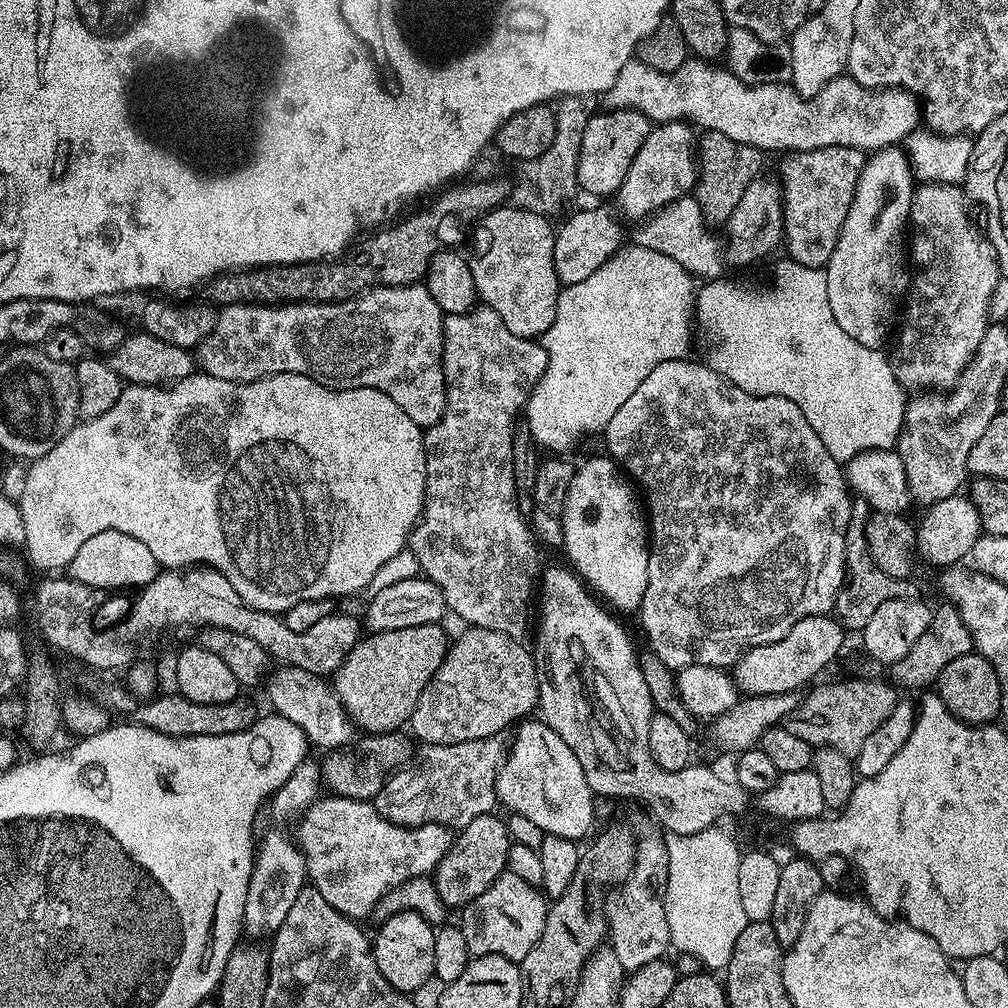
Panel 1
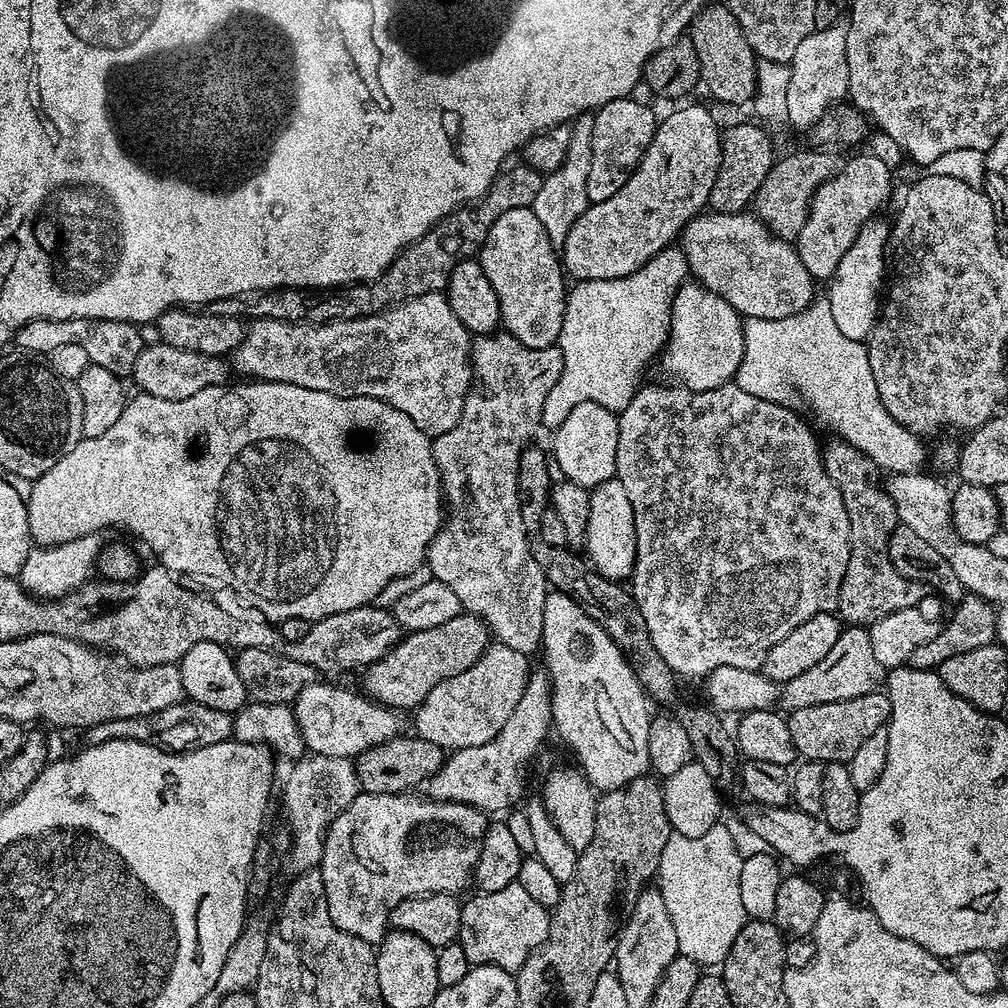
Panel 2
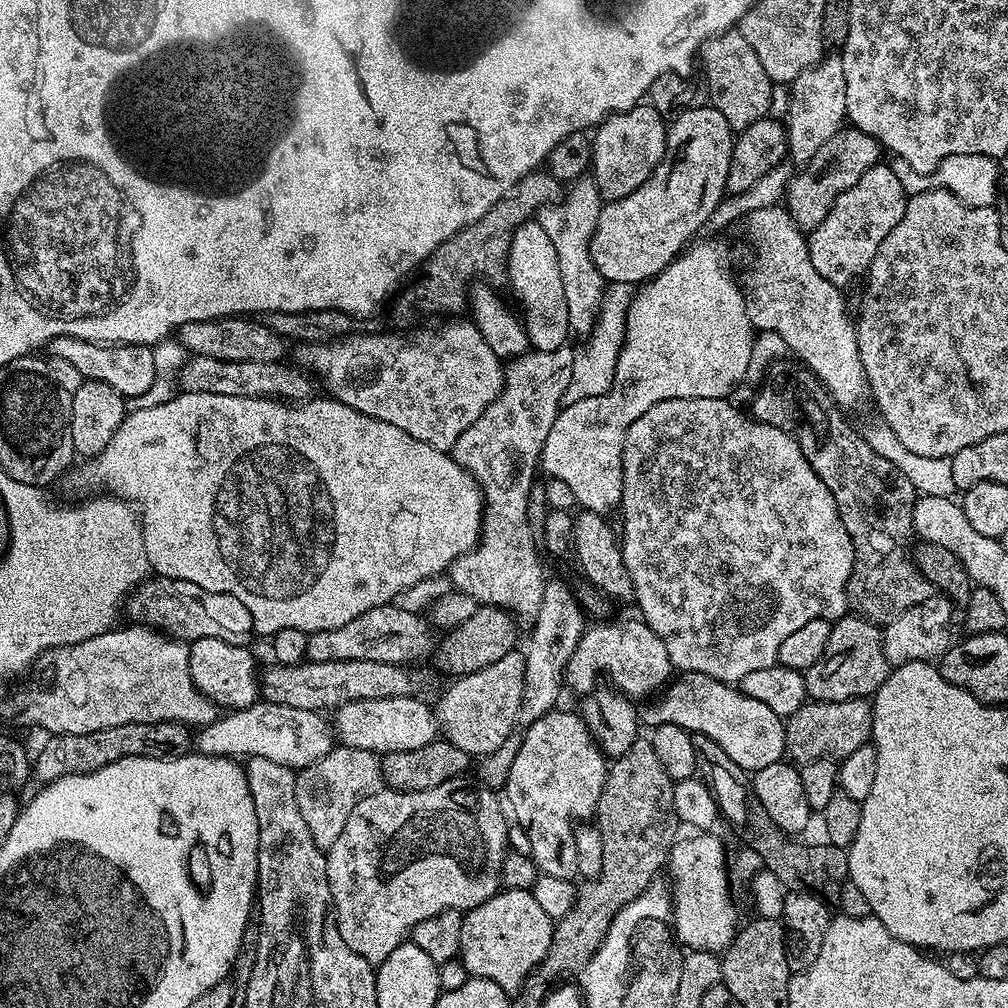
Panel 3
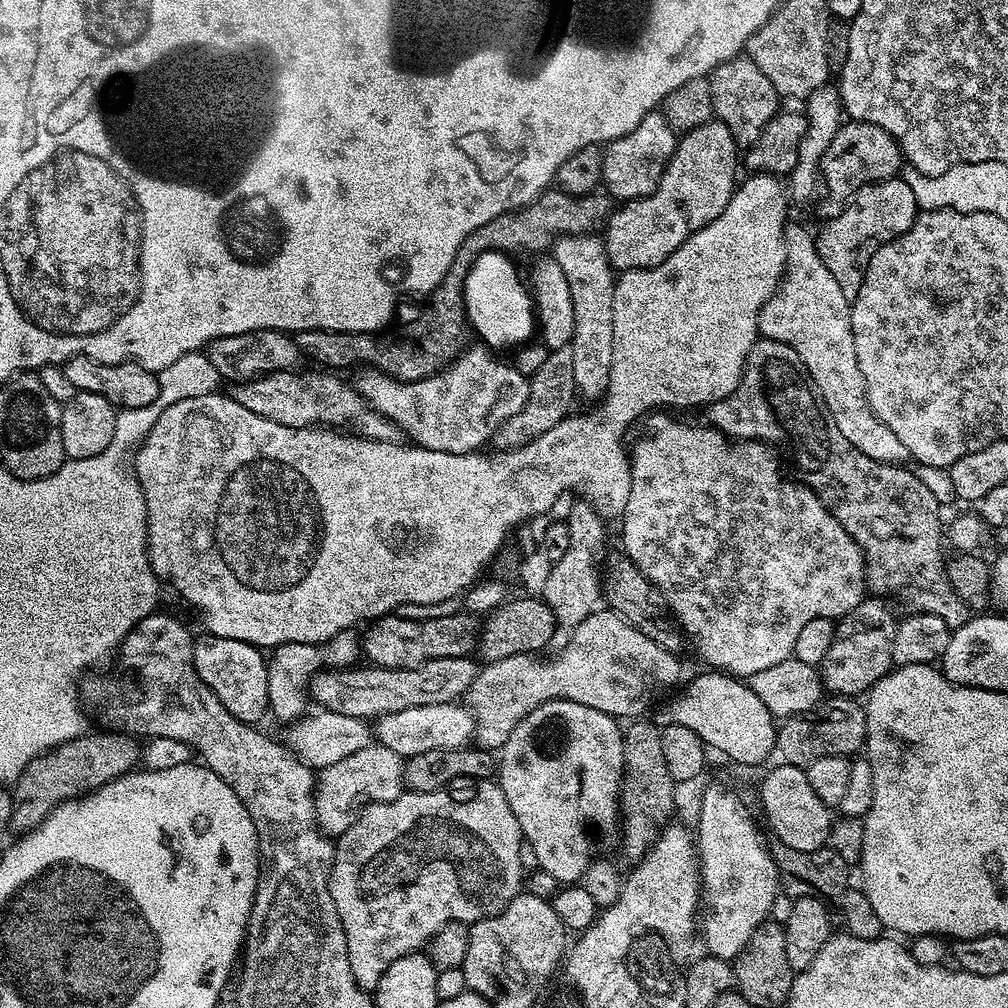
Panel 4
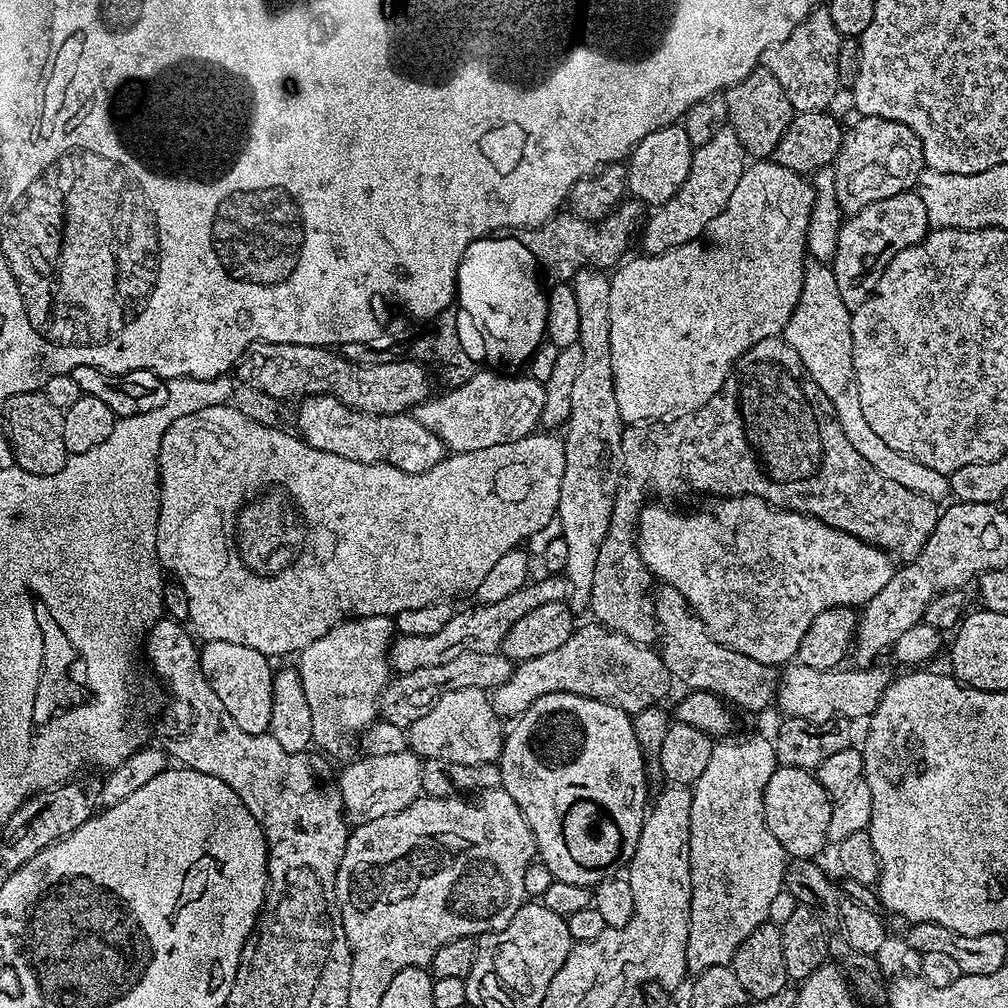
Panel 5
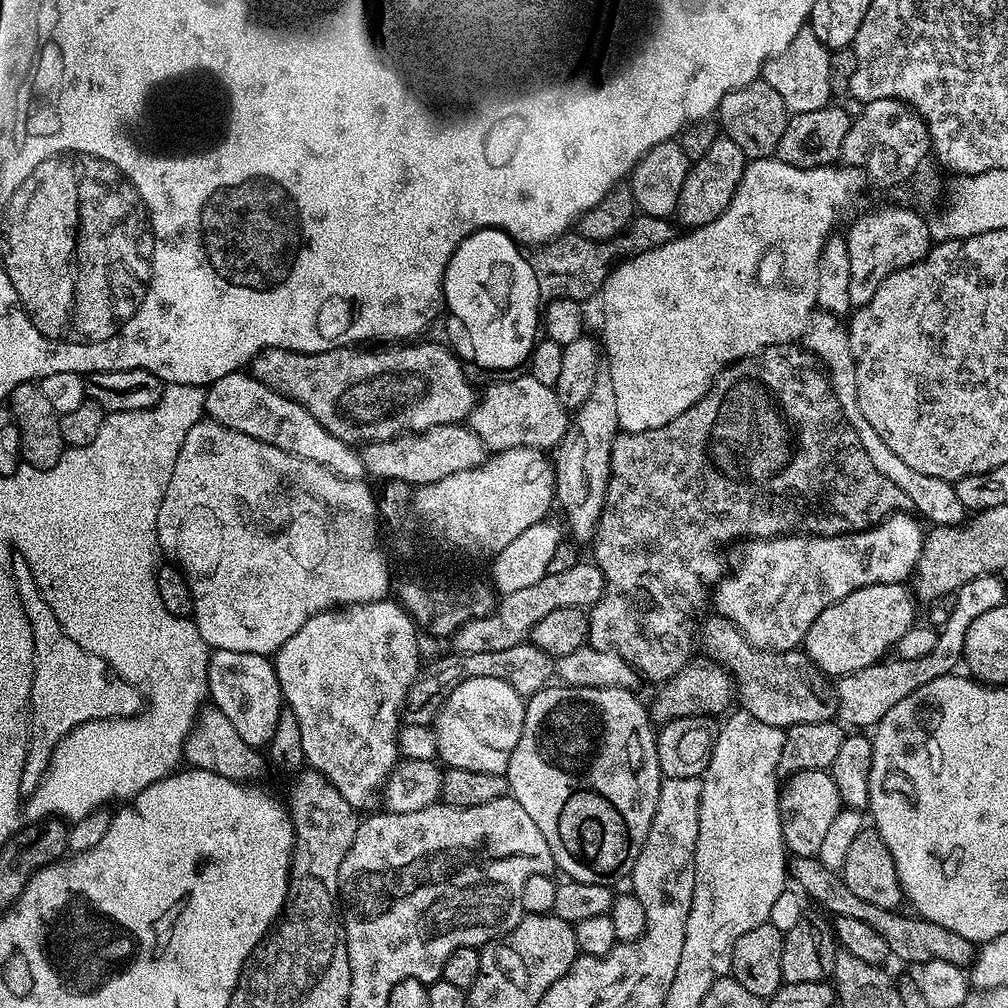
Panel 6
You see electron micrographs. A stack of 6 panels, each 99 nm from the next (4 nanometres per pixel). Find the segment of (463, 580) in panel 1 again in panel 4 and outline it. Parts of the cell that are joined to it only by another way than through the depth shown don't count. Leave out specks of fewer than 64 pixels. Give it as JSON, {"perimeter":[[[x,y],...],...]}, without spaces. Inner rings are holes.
{"perimeter":[[[571,347],[549,351],[546,362],[542,362],[540,369],[530,378],[528,405],[518,414],[507,417],[496,429],[495,447],[500,450],[511,450],[537,440],[539,436],[546,434],[546,430],[550,430],[559,420],[569,415],[571,408],[568,407],[572,404],[572,396],[576,395]]]}

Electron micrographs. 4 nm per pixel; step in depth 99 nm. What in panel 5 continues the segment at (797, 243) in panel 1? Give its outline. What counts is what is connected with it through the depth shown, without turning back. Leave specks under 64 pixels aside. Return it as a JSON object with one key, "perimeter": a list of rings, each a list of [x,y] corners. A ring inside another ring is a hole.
{"perimeter":[[[914,190],[899,192],[890,198],[866,205],[862,211],[851,213],[841,223],[836,238],[836,254],[830,261],[834,282],[838,282],[838,294],[851,310],[862,306],[876,287],[876,280],[885,264],[902,250],[923,240],[930,231],[926,218],[926,206]]]}

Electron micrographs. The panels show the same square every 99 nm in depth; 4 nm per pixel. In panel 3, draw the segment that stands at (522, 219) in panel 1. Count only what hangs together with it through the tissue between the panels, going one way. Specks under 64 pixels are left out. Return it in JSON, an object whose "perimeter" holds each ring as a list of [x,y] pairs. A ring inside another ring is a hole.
{"perimeter":[[[535,219],[516,227],[506,261],[507,272],[508,284],[520,303],[519,311],[522,313],[524,328],[528,331],[529,345],[538,352],[553,352],[565,347],[569,343],[570,329],[562,270],[558,270],[558,254],[554,254],[550,237]]]}

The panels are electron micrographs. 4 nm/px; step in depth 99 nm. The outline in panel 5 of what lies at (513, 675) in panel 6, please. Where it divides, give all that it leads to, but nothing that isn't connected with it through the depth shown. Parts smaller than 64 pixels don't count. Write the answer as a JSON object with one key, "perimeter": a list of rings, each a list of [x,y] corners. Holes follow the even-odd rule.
{"perimeter":[[[503,651],[486,654],[463,652],[458,658],[450,658],[450,662],[442,662],[442,666],[422,666],[422,670],[393,675],[380,694],[379,715],[386,722],[394,722],[394,726],[407,730],[444,692],[463,688],[495,690],[510,678],[513,667],[513,661],[506,659]]]}

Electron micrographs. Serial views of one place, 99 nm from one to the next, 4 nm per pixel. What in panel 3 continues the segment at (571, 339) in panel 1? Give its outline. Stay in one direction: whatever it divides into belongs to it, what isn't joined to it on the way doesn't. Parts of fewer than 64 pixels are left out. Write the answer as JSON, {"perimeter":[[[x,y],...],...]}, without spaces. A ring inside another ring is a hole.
{"perimeter":[[[631,284],[607,285],[604,298],[600,301],[599,313],[592,325],[592,331],[587,337],[588,345],[576,352],[574,374],[568,387],[567,399],[569,401],[602,396],[611,388],[620,347],[624,345],[624,327],[633,295],[634,288]]]}

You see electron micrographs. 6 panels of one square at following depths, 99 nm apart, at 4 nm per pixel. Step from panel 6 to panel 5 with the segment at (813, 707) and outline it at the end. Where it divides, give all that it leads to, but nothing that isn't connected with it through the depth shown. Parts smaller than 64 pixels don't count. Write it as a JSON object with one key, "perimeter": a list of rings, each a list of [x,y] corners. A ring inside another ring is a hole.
{"perimeter":[[[672,584],[655,585],[654,615],[662,633],[658,640],[659,654],[673,681],[681,680],[688,690],[713,692],[729,705],[737,704],[748,712],[760,712],[775,701],[777,669],[771,664],[754,662],[754,658],[746,658],[746,654],[738,654],[738,650],[718,643]]]}

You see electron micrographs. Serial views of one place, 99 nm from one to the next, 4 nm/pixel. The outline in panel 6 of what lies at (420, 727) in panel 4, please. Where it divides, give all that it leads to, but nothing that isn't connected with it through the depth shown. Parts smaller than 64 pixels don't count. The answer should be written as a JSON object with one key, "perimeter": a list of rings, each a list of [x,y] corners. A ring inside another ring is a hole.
{"perimeter":[[[470,678],[462,682],[444,698],[443,706],[436,713],[434,731],[439,759],[449,768],[474,770],[486,774],[507,773],[510,754],[514,754],[514,746],[518,746],[518,738],[522,734],[525,703],[525,697],[516,692],[514,686],[498,678]]]}

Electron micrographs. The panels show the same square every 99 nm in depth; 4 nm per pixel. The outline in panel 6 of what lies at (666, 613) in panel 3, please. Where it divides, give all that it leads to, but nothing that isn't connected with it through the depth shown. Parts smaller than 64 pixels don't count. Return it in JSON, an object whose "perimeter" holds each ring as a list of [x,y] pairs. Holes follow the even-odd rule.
{"perimeter":[[[907,511],[893,512],[881,524],[875,524],[865,532],[848,532],[844,536],[789,534],[771,536],[768,540],[749,539],[743,545],[745,548],[740,552],[736,569],[733,572],[731,569],[715,585],[715,611],[730,621],[756,648],[764,648],[768,652],[790,652],[799,649],[814,618],[818,618],[818,614],[822,614],[822,610],[826,610],[834,602],[846,598],[846,594],[854,594],[854,590],[862,586],[899,584],[907,581],[916,571],[926,532],[925,529],[920,529],[921,521],[915,515],[908,515],[912,514]]]}

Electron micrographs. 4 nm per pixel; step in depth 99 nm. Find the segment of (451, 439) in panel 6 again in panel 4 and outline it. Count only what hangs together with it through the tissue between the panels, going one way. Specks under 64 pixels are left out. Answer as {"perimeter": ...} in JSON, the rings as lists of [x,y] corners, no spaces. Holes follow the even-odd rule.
{"perimeter":[[[328,370],[300,371],[271,372],[265,376],[257,376],[254,380],[233,383],[230,395],[234,402],[246,406],[246,410],[254,410],[254,414],[262,414],[262,418],[270,418],[270,422],[278,422],[282,426],[331,426],[337,430],[347,430],[353,436],[364,436],[368,440],[401,439],[401,429],[390,418],[371,408],[356,393],[351,383],[343,384],[336,377],[339,375]]]}

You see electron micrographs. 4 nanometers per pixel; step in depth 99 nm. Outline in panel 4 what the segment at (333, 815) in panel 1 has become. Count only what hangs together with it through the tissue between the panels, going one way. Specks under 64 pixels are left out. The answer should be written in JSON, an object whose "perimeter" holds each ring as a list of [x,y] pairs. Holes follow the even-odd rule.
{"perimeter":[[[492,778],[468,780],[459,786],[439,788],[433,792],[405,790],[398,798],[394,798],[390,802],[371,803],[368,807],[361,808],[353,819],[352,825],[335,841],[332,873],[328,879],[330,898],[334,898],[334,906],[338,910],[338,918],[342,922],[342,930],[346,934],[350,970],[354,970],[356,985],[365,990],[374,990],[378,986],[382,974],[386,974],[390,965],[398,962],[398,958],[402,958],[406,954],[421,951],[431,940],[432,935],[442,926],[452,922],[462,922],[471,926],[478,920],[484,920],[487,916],[494,916],[502,911],[522,891],[520,844],[522,848],[518,818],[514,818],[514,810],[510,810],[510,802],[506,802],[506,794],[500,788],[499,783]]]}

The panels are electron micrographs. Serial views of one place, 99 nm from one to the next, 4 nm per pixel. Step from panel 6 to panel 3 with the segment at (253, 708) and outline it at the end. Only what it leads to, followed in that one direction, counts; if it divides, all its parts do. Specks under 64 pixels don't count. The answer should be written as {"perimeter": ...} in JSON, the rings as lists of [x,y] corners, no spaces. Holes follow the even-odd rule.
{"perimeter":[[[202,638],[191,641],[190,678],[194,678],[194,686],[206,698],[210,698],[224,710],[248,708],[257,703],[260,696],[258,667],[252,657],[251,647],[242,644],[222,642],[218,638]]]}

